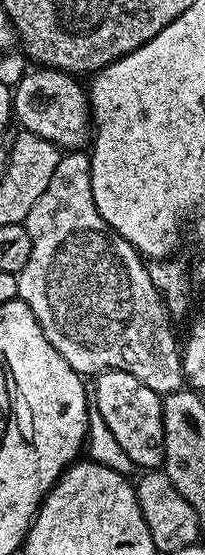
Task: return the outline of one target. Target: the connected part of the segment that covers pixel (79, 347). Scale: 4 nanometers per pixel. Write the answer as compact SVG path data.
M70 149L59 158L56 173L52 173L52 181L48 181L48 189L44 189L44 193L40 193L40 201L36 201L36 205L32 205L32 213L28 213L24 226L28 229L28 237L34 239L34 244L32 245L32 257L28 257L28 265L24 265L24 269L17 274L18 298L26 302L28 309L32 309L32 313L36 317L44 337L48 337L52 349L56 349L56 353L60 353L60 357L64 357L64 361L68 361L68 365L72 365L72 369L76 369L76 373L83 377L89 377L89 375L97 377L103 371L123 371L132 373L132 377L136 377L136 381L144 381L144 385L148 385L148 389L152 389L160 396L183 390L182 352L180 339L178 343L173 329L170 328L172 316L167 311L165 303L162 302L162 292L156 289L156 285L152 285L150 268L144 262L143 256L139 255L138 250L131 245L129 239L120 237L120 233L113 231L108 225L108 221L104 221L104 217L100 217L100 209L96 209L96 205L92 201L90 157L85 150Z

